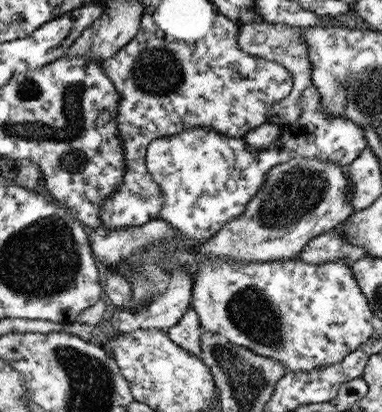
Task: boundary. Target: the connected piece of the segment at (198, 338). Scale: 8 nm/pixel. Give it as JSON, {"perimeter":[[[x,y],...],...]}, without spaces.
{"perimeter":[[[192,306],[182,316],[181,321],[177,322],[176,326],[167,330],[169,339],[172,342],[198,357],[202,353],[202,334],[205,332],[199,323],[199,315]]]}

